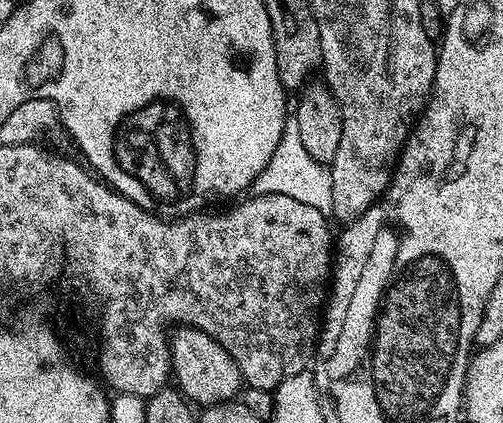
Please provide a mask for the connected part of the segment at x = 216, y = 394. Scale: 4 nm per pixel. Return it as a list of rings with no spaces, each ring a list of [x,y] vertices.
[[[189,325],[174,328],[169,350],[173,364],[172,380],[194,406],[218,405],[220,401],[234,400],[242,392],[243,378],[235,359],[231,359],[228,351],[202,329],[193,329]]]

